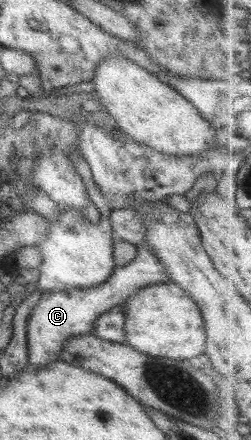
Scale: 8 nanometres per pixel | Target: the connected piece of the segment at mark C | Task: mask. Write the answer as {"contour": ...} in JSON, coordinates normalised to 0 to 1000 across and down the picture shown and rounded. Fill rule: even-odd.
{"contour":[[[586,555],[546,557],[538,584],[506,602],[454,605],[434,630],[394,648],[347,657],[255,657],[167,668],[131,695],[104,739],[104,782],[112,830],[179,834],[207,820],[239,816],[251,786],[271,770],[307,761],[367,761],[375,734],[402,711],[442,698],[490,691],[578,648],[649,643],[673,636],[657,609]]]}

